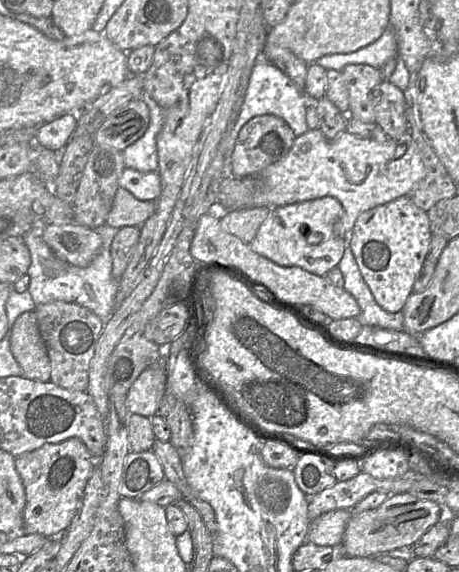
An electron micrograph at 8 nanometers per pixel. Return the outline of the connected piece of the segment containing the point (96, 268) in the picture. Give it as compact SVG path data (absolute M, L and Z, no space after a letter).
M104 223L94 230L100 235L102 245L93 261L85 268L71 265L56 256L43 241L41 226L32 227L22 236L31 258L27 271L30 278L28 292L36 306L61 301L88 308L103 322L112 316L116 310L116 294L120 279L116 279L112 274L111 244L119 229Z

